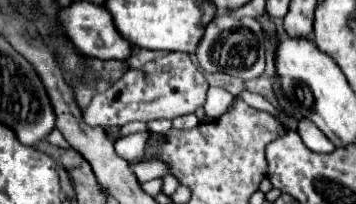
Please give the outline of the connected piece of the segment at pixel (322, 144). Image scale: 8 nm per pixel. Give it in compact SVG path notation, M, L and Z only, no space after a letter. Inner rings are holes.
M306 118L300 120L298 134L300 134L302 142L306 144L306 148L310 148L312 152L318 152L318 154L334 152L332 142L328 142L328 138L324 138L324 134L320 134L320 130L316 126L312 126L312 122L306 122Z

